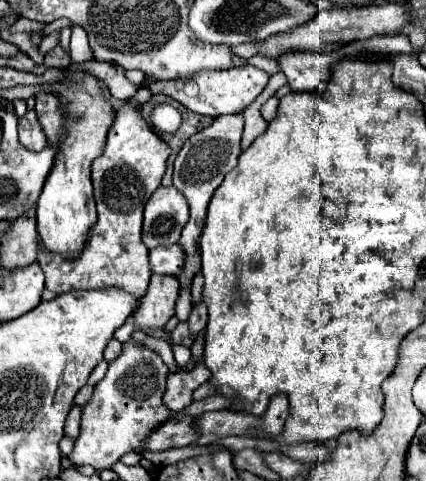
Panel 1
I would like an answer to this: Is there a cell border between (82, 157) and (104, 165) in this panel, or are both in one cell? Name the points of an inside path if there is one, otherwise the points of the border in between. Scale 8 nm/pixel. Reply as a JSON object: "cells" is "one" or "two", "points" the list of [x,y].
{"cells":"two","points":[[92,166],[94,159],[103,153],[108,131],[115,119],[115,112]]}

